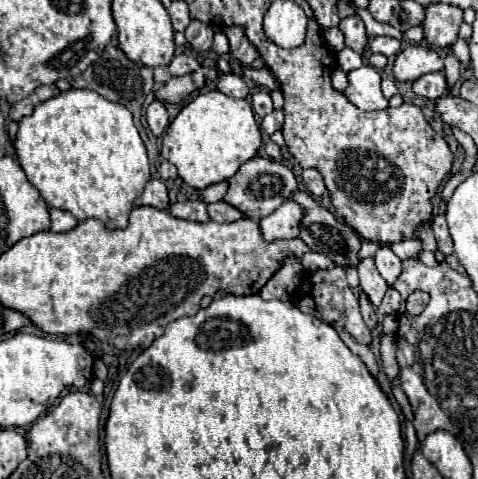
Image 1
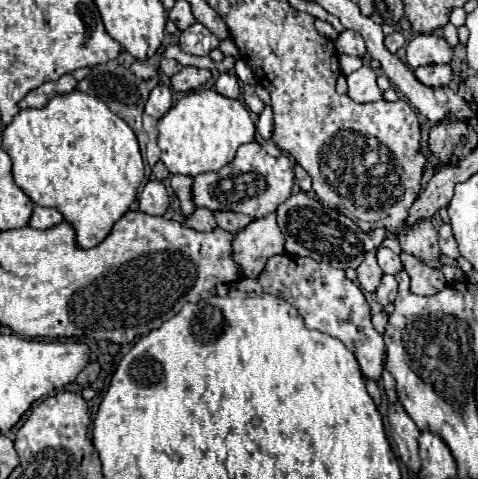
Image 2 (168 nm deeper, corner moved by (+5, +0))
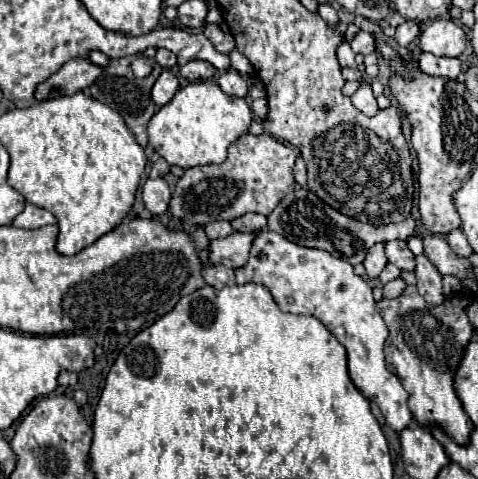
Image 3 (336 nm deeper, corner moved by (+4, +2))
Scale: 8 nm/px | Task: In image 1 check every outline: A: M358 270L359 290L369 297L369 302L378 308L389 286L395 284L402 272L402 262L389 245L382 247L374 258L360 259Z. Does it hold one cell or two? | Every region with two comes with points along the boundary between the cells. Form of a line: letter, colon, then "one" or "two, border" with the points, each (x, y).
A: two, border (374, 258), (373, 262), (376, 269), (389, 285)

